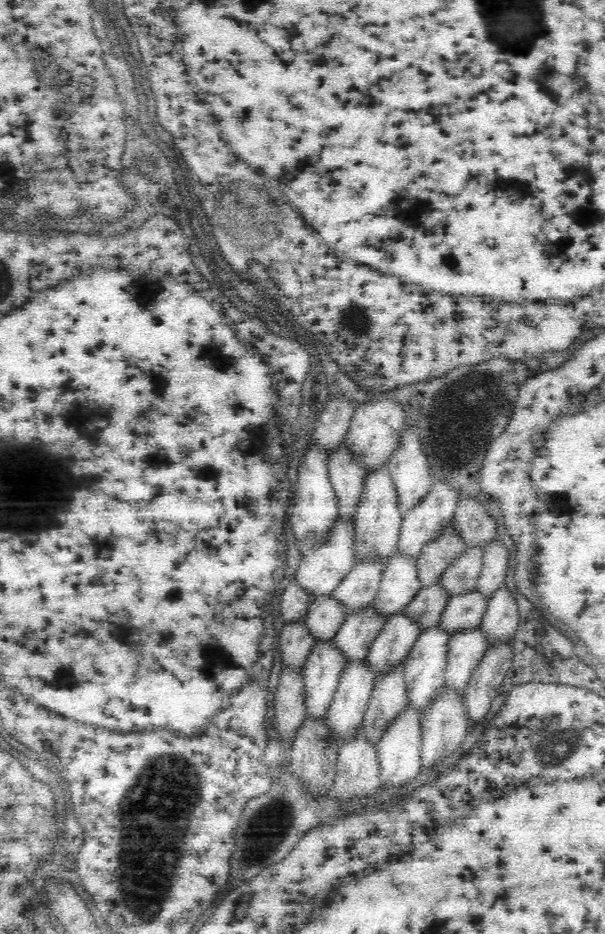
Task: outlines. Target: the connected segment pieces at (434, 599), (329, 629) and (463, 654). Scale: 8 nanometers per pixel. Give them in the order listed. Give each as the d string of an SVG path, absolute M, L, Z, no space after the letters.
M438 582L434 586L421 588L420 592L415 594L414 600L405 608L405 614L418 625L422 634L439 626L448 599L448 594Z
M330 595L312 600L304 621L314 642L325 643L334 640L346 615L344 607Z
M481 629L460 631L449 637L447 646L445 686L448 691L463 698L472 675L489 646L486 645L486 637Z

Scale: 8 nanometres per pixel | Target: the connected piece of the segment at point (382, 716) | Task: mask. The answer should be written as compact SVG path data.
M398 669L387 677L380 677L371 692L362 731L366 735L366 741L376 748L386 729L408 705L402 672L403 669Z

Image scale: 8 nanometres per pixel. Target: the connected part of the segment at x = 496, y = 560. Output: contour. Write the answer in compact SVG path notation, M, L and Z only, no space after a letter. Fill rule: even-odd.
M492 542L483 550L483 567L480 579L477 580L476 591L486 599L505 584L508 566L508 553L499 542Z

